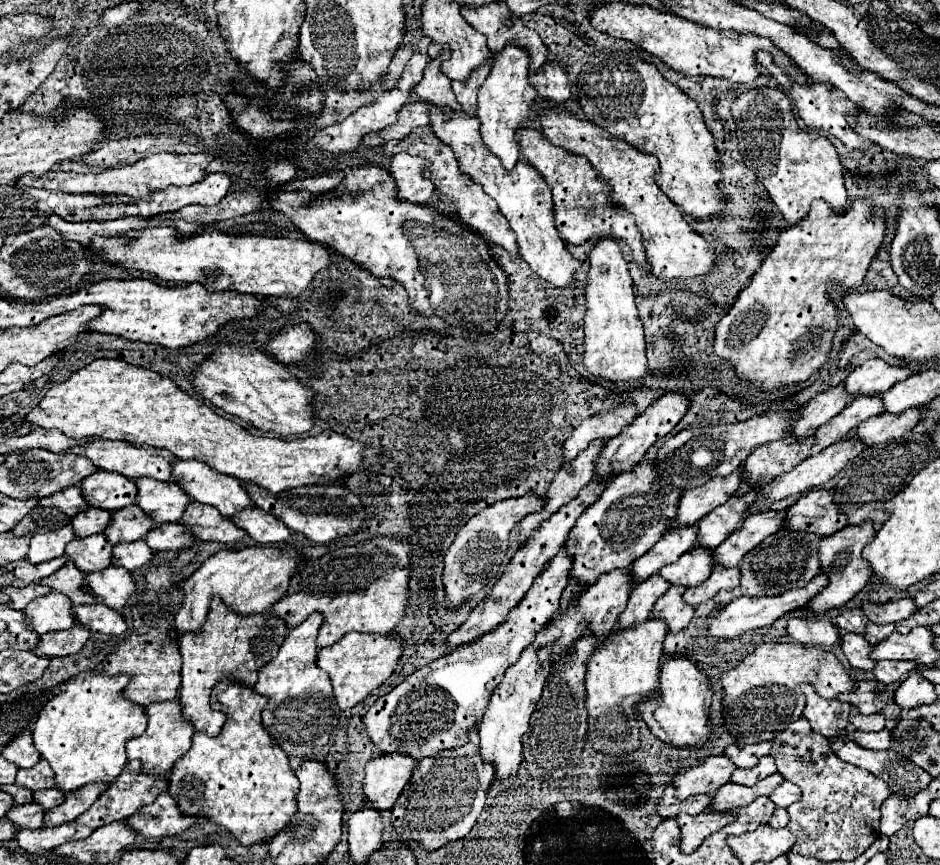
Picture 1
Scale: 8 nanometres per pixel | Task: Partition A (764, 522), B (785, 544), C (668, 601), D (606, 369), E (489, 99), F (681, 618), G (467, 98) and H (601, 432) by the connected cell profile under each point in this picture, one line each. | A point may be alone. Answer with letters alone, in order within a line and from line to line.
A
B
C F
D
E
G
H

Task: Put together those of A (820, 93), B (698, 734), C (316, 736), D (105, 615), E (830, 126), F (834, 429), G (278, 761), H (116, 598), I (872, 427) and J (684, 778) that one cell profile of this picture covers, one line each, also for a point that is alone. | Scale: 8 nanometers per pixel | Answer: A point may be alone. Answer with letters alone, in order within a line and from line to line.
A E
B
C
D
F
G
H
I
J

